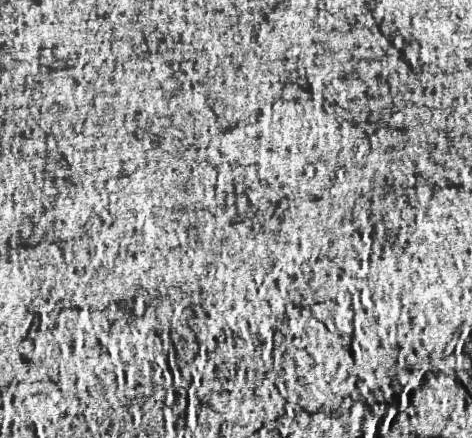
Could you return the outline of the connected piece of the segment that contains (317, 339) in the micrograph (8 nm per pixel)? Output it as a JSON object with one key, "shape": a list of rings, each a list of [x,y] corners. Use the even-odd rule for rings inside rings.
{"shape":[[[310,319],[304,331],[300,331],[284,351],[282,381],[286,387],[284,397],[292,405],[298,405],[306,413],[332,413],[354,391],[358,377],[346,341],[322,321]]]}

